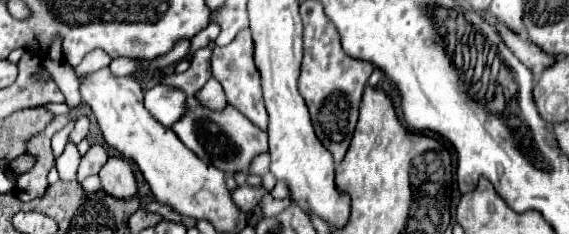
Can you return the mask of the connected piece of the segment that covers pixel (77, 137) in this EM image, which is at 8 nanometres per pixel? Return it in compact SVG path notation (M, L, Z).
M80 116L78 122L76 122L76 126L74 126L74 130L72 130L72 134L70 134L70 140L72 140L74 144L78 144L80 140L84 140L86 134L88 134L88 126L90 126L88 116Z

